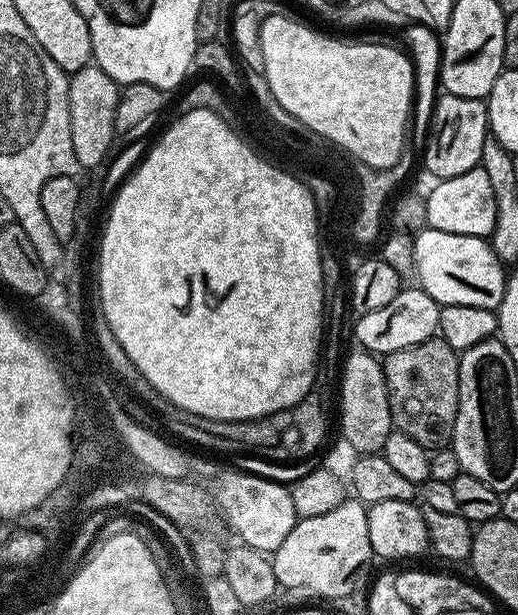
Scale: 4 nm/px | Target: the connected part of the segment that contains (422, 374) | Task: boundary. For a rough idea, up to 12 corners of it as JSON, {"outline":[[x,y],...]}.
{"outline":[[433,337],[383,356],[392,426],[451,444],[460,355]]}

